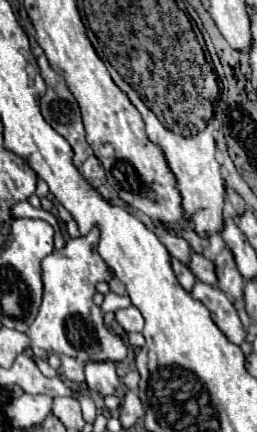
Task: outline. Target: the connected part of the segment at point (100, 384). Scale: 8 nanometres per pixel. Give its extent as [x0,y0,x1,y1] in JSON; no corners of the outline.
[85,362,119,398]

